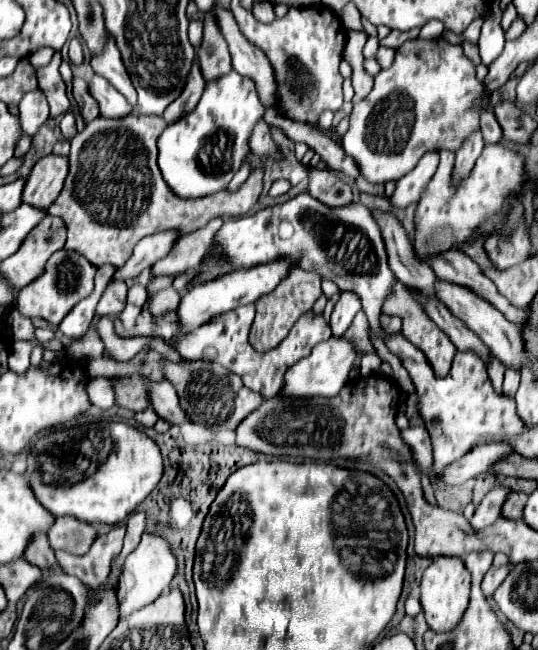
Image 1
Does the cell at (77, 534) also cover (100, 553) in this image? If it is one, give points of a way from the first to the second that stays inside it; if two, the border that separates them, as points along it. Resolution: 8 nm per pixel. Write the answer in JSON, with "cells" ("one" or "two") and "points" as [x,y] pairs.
{"cells":"two","points":[[55,550],[64,550],[72,555],[82,556],[92,548],[97,537]]}

